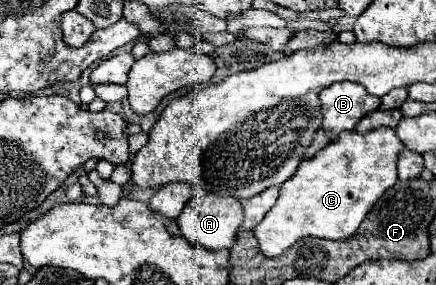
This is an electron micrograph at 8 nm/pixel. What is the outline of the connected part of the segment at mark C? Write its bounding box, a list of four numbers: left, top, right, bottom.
[255,127,405,257]

